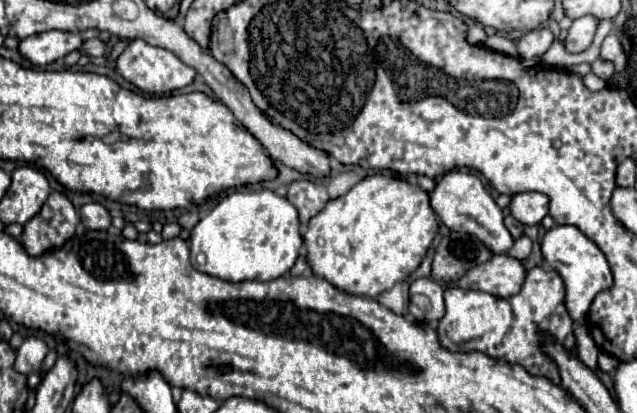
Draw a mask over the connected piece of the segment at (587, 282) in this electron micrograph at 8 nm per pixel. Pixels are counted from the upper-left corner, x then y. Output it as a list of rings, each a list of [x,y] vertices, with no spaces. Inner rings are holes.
[[[555,225],[553,229],[549,229],[543,237],[541,251],[543,251],[545,261],[565,281],[565,293],[567,293],[567,305],[565,307],[567,307],[571,319],[577,325],[585,325],[587,323],[587,311],[589,311],[593,299],[597,297],[597,293],[613,287],[613,275],[611,275],[611,269],[609,269],[609,263],[607,263],[603,251],[573,225]]]

